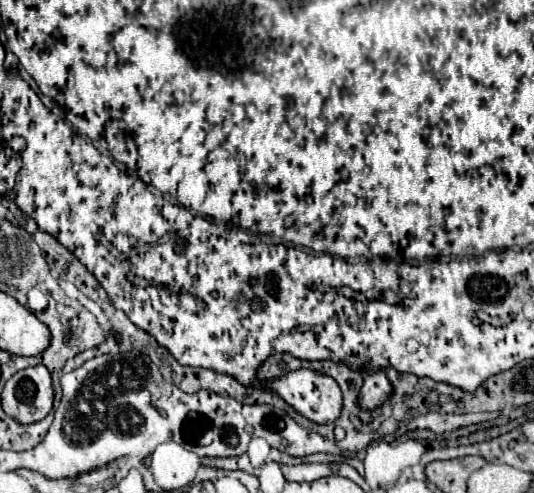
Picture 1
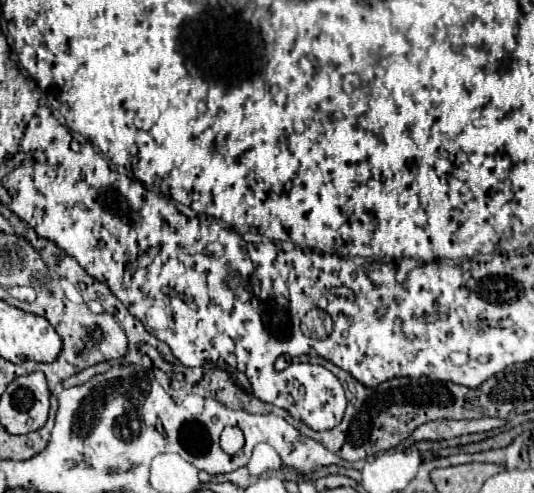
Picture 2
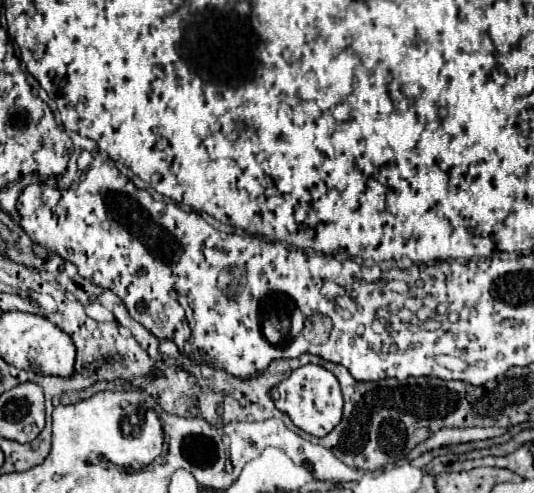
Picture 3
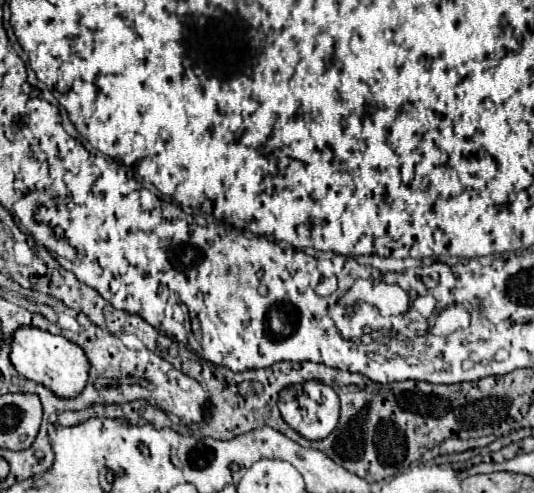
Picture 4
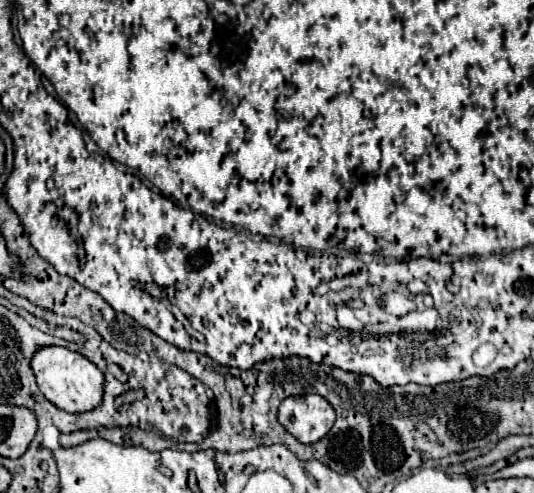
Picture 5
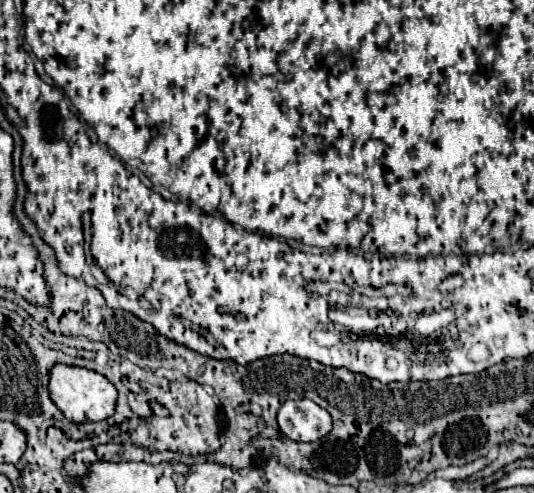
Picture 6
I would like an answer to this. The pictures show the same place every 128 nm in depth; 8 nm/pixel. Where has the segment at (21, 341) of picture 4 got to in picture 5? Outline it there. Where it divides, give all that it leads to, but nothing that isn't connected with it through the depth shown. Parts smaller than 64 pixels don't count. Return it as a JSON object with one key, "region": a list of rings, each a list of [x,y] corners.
{"region":[[[40,346],[30,362],[40,392],[58,408],[66,412],[86,412],[100,404],[100,392],[104,384],[102,372],[80,352],[72,352],[64,346]]]}

